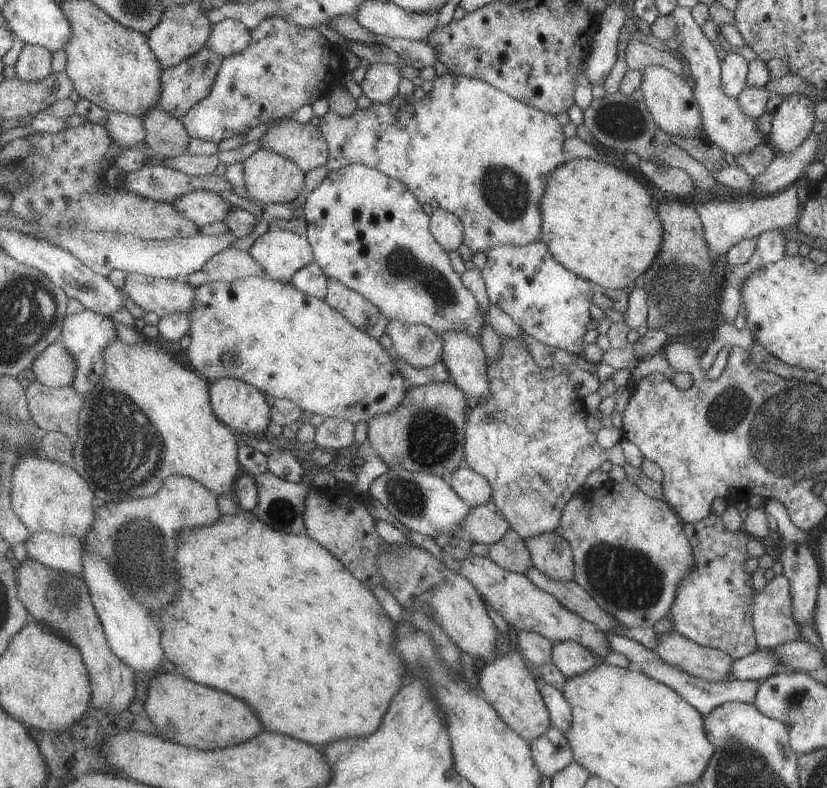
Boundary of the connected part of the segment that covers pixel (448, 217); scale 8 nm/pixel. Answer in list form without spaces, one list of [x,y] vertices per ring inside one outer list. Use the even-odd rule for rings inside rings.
[[[440,206],[432,214],[431,232],[448,253],[459,250],[466,240],[463,221],[455,213],[447,212]]]

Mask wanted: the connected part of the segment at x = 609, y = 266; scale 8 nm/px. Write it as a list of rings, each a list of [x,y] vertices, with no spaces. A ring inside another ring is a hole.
[[[587,158],[567,161],[555,170],[547,180],[547,192],[542,198],[543,230],[540,240],[551,249],[559,264],[571,269],[585,280],[594,282],[602,289],[631,288],[638,278],[651,266],[655,258],[663,228],[659,224],[654,201],[643,184],[631,176],[623,166],[611,166],[606,160]]]

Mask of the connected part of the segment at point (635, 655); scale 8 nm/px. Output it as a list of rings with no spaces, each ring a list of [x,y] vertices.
[[[607,633],[607,644],[610,645],[610,650],[617,652],[617,654],[623,654],[629,662],[635,662],[637,668],[645,674],[645,676],[651,677],[653,680],[668,686],[676,692],[687,704],[690,704],[699,712],[699,714],[706,715],[711,712],[712,708],[719,706],[729,701],[739,701],[743,703],[752,703],[756,690],[759,686],[757,680],[730,680],[725,682],[711,682],[700,679],[699,677],[691,676],[676,666],[667,664],[664,660],[661,660],[651,649],[643,647],[643,645],[637,643],[635,640],[627,639],[623,636],[612,636]]]

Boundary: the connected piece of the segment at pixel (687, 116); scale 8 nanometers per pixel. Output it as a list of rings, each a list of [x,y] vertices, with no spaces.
[[[653,64],[647,68],[641,68],[639,72],[641,72],[639,90],[643,93],[643,101],[655,124],[670,136],[681,134],[685,138],[693,136],[693,138],[704,139],[700,110],[694,92],[683,77],[677,76],[675,72],[669,72],[663,66],[653,66]]]

